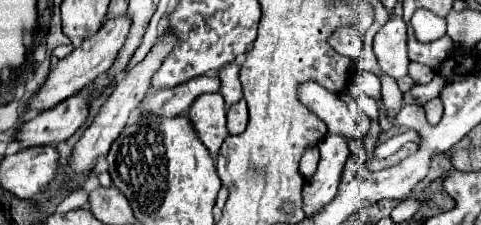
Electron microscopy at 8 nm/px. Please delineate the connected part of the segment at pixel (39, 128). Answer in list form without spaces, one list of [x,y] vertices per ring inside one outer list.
[[[82,88],[78,96],[62,100],[62,104],[56,104],[46,112],[38,112],[30,120],[26,120],[22,130],[18,132],[22,148],[60,144],[70,138],[88,118],[90,104],[86,104],[86,96],[90,96],[90,88]]]

